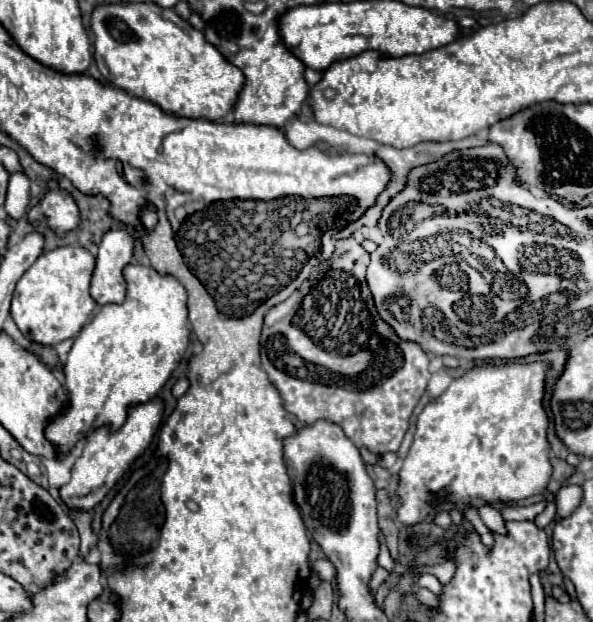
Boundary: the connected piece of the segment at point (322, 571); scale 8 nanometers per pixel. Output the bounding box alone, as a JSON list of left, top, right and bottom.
[313,559,335,581]

